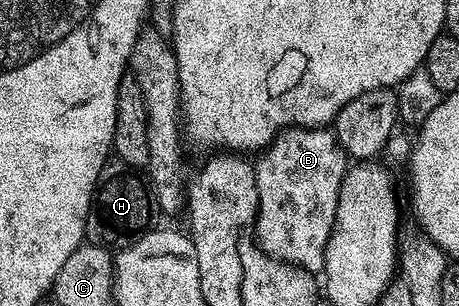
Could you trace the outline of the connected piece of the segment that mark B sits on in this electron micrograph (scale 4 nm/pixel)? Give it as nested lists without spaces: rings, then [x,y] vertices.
[[[328,128],[284,130],[274,137],[255,161],[257,178],[257,220],[255,240],[264,253],[287,265],[295,265],[317,275],[324,270],[327,243],[333,234],[335,215],[339,207],[339,191],[347,172],[347,154],[337,143],[336,132]]]

